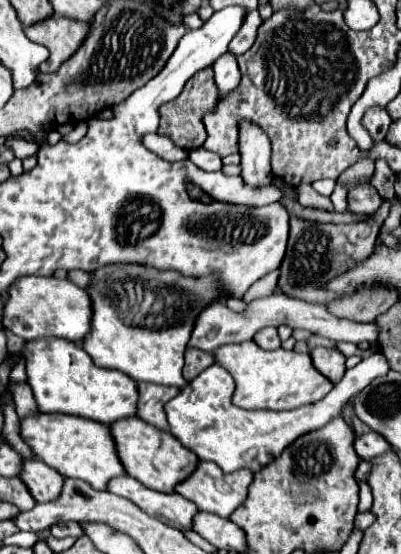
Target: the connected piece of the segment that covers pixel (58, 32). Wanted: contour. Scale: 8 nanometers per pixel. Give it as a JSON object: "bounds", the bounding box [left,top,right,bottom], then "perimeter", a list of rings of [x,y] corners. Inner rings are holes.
{"bounds":[25,16,89,74],"perimeter":[[[55,16],[45,22],[39,22],[37,26],[29,26],[25,34],[29,40],[49,48],[51,56],[45,64],[41,64],[41,72],[53,74],[59,70],[63,62],[67,62],[81,48],[79,44],[85,42],[89,34],[89,26],[75,24],[75,20],[63,20]]]}

